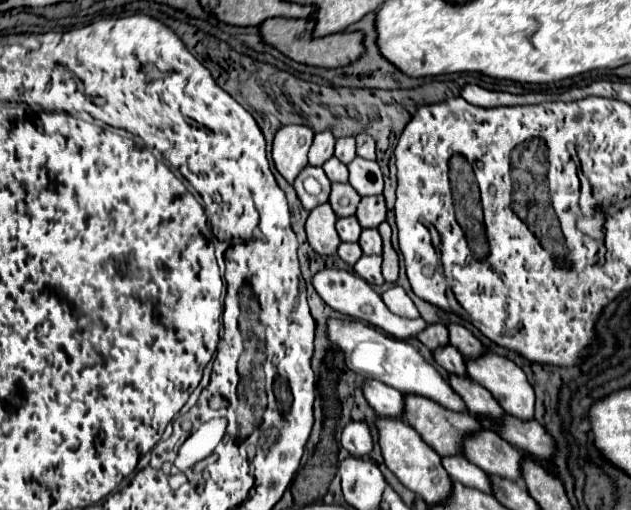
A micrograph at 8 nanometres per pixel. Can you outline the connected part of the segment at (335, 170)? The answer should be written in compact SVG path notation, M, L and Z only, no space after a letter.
M337 157L329 159L329 161L323 165L323 171L327 173L327 177L329 177L331 181L347 183L347 165L343 165Z

